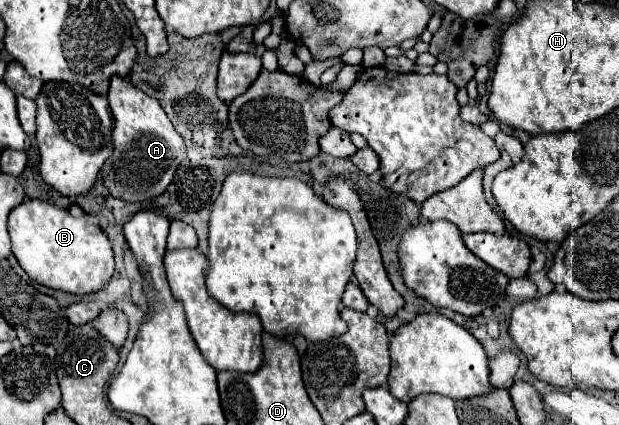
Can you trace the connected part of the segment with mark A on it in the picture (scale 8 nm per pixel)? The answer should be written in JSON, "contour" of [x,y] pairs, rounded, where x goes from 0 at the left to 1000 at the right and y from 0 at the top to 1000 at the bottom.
{"contour":[[[183,181],[176,205],[176,252],[186,280],[183,360],[163,393],[163,416],[176,454],[199,473],[234,473],[260,459],[279,426],[283,398],[299,374],[296,322],[283,308],[254,233],[215,205],[208,186]]]}

